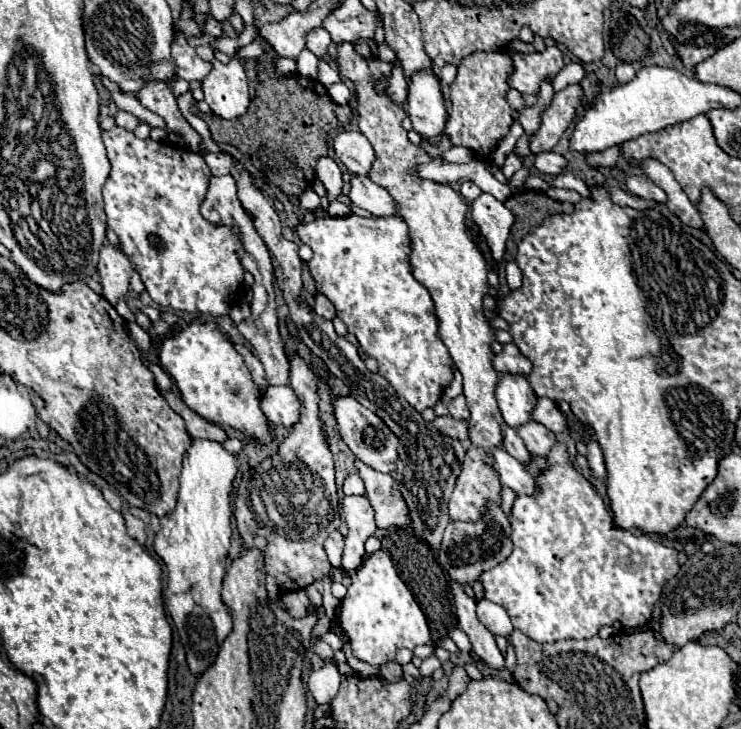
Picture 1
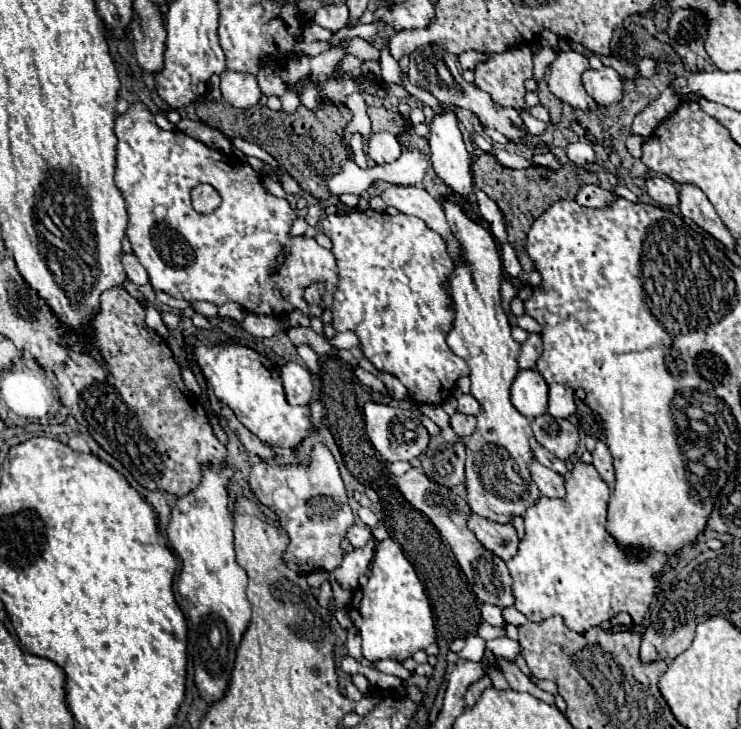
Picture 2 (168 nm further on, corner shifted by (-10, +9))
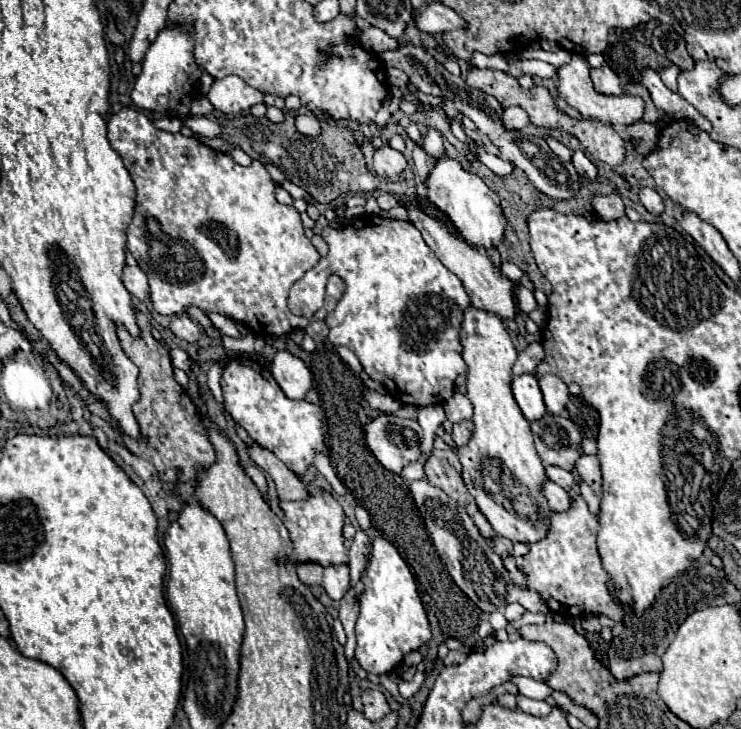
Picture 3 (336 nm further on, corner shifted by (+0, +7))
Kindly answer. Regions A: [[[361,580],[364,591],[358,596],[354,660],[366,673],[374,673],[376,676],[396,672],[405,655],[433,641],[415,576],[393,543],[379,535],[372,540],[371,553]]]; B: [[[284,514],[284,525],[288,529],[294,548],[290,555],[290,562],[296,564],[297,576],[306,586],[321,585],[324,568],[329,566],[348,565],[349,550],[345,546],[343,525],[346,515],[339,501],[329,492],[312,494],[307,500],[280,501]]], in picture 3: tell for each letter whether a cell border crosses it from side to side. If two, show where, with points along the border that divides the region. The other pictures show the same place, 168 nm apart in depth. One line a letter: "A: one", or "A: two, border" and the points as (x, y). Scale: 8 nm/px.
A: one
B: two, border (296, 564), (298, 562), (312, 561), (317, 562), (323, 568)

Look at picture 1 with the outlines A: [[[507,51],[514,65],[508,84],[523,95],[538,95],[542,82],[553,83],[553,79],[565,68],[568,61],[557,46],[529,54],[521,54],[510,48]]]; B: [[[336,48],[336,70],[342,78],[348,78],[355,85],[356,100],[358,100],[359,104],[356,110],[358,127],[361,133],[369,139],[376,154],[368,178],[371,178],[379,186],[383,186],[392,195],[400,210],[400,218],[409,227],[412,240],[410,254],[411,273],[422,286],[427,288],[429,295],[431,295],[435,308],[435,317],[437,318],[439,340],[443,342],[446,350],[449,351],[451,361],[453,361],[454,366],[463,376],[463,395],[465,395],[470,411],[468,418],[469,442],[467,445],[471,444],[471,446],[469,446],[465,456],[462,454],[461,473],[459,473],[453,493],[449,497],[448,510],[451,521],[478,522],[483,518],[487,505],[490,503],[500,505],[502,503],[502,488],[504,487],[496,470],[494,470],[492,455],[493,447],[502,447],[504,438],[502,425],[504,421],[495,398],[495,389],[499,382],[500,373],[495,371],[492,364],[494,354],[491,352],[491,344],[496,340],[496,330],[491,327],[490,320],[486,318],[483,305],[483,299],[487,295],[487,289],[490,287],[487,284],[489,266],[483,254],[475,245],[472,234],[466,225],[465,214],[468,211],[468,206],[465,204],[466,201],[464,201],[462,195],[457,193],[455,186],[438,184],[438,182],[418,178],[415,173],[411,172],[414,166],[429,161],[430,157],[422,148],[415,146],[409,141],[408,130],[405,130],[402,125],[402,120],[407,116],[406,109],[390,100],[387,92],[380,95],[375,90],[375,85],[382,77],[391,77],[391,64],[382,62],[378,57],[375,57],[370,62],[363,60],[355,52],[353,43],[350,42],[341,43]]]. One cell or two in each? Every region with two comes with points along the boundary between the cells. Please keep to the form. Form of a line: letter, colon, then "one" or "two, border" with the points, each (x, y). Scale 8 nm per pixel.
A: one
B: one

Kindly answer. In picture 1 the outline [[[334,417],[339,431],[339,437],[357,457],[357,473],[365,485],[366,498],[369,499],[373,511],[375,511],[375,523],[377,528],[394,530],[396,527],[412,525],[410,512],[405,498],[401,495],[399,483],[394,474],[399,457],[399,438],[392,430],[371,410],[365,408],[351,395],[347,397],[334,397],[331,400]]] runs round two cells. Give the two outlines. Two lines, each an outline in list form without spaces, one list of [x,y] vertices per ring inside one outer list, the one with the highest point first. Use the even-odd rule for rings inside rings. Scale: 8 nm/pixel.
[[[351,395],[334,397],[331,402],[336,426],[340,433],[339,437],[344,439],[345,444],[352,450],[357,459],[373,468],[373,470],[394,474],[399,457],[399,438],[393,434],[387,424]]]
[[[358,459],[355,463],[365,485],[366,498],[375,511],[377,528],[390,531],[396,527],[411,526],[409,508],[401,495],[395,474],[373,470]]]

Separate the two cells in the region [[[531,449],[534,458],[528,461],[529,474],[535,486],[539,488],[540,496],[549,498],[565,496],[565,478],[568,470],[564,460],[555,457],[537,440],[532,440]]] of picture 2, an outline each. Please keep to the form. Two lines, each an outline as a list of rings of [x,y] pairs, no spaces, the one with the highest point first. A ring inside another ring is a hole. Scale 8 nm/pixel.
[[[532,440],[531,449],[533,450],[534,459],[537,459],[539,463],[542,463],[545,467],[552,469],[552,471],[567,476],[568,470],[567,467],[565,467],[566,464],[564,460],[555,457],[553,453],[543,448],[543,445],[540,445],[537,440]]]
[[[534,458],[528,461],[528,468],[531,480],[539,488],[540,496],[549,498],[561,498],[565,496],[566,476],[552,471],[552,469],[545,467],[545,465],[542,465],[542,463],[539,463]]]

